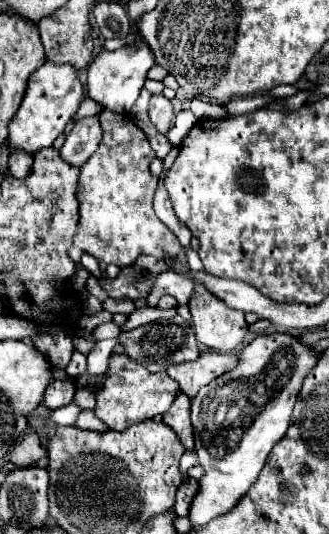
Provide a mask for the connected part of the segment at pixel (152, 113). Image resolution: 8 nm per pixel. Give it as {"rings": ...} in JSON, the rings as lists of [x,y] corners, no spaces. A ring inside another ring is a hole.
{"rings":[[[155,94],[149,104],[149,118],[161,134],[167,134],[173,120],[173,104],[163,94]]]}

